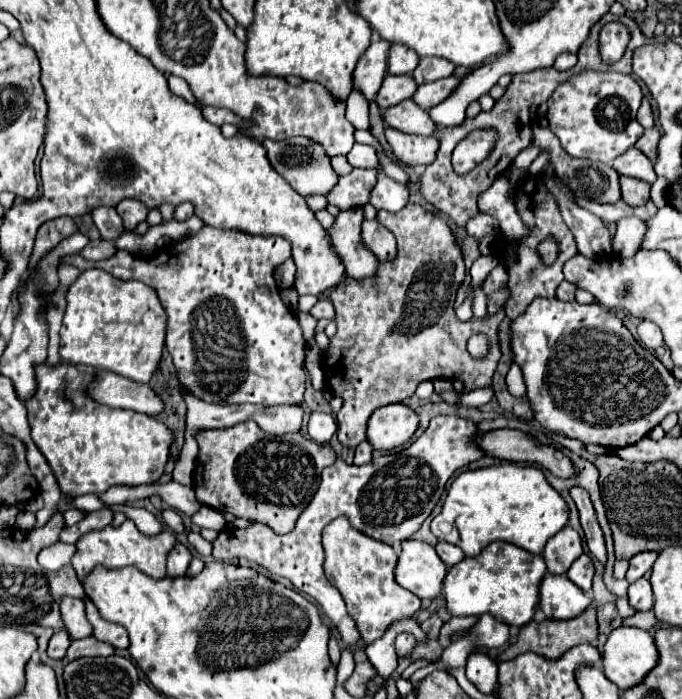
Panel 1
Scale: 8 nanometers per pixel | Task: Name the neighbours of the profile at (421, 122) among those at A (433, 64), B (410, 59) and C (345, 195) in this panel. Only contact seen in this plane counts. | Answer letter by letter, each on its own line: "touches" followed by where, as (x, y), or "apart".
A: apart
B: apart
C: apart

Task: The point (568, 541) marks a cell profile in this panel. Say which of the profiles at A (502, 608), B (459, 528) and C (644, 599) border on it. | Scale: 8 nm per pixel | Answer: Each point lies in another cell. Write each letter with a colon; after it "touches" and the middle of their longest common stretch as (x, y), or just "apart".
A: touches (545, 563)
B: touches (551, 537)
C: apart

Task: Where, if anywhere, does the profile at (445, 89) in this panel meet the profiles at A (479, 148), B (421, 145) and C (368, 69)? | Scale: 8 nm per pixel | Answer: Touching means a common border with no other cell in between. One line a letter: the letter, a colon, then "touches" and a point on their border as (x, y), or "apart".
A: apart
B: apart
C: apart

